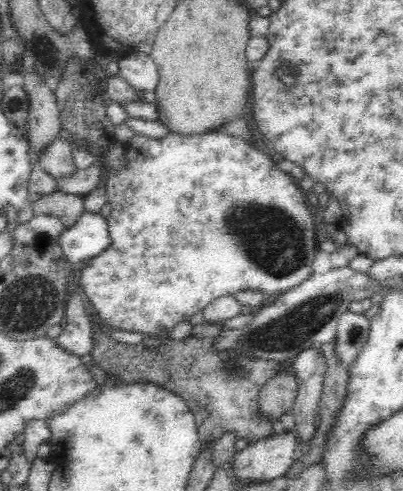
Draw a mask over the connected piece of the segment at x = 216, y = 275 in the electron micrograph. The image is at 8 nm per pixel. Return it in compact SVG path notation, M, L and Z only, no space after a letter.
M222 130L212 132L182 135L169 132L162 138L152 138L147 135L135 133L123 143L124 146L124 168L116 171L109 164L103 163L105 180L102 183L106 191L106 203L110 204L111 211L106 216L108 223L108 235L110 235L110 246L94 256L90 262L80 270L80 288L88 297L94 315L100 319L110 330L126 330L137 332L143 338L150 336L161 336L163 332L170 332L181 322L188 321L204 310L206 306L213 303L221 296L234 295L238 291L259 290L266 296L276 293L277 295L287 291L289 288L302 284L312 274L312 262L318 251L317 232L313 210L304 200L304 192L300 190L300 184L294 184L289 173L282 171L277 163L278 160L268 152L258 151L248 142L240 137L229 135Z

